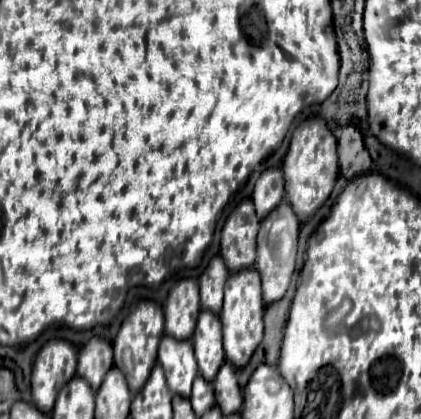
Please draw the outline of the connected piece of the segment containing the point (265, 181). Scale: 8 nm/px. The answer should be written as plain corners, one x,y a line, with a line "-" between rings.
272,167
266,169
256,185
254,185
254,193
252,193
252,201
256,207
256,213
260,219
264,219
284,197
284,177
282,177
282,169

